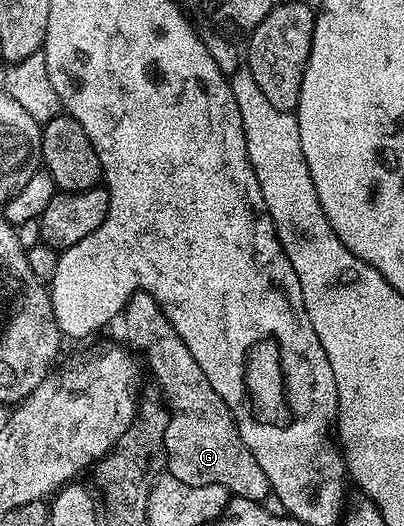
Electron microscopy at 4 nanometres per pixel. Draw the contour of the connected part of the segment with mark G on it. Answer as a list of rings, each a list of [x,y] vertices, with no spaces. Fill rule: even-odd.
[[[137,291],[130,296],[124,311],[119,316],[119,323],[125,326],[126,341],[124,340],[124,342],[134,352],[140,353],[143,359],[143,354],[145,354],[145,359],[149,362],[149,367],[153,370],[153,375],[157,378],[162,393],[165,394],[166,401],[164,400],[164,402],[171,412],[169,424],[165,430],[165,458],[168,474],[192,487],[219,485],[223,489],[227,489],[230,496],[238,499],[250,499],[256,503],[265,501],[265,498],[268,500],[271,492],[267,473],[263,473],[263,469],[259,469],[259,461],[255,461],[255,457],[251,457],[251,453],[243,445],[237,432],[237,425],[233,422],[233,412],[219,397],[219,393],[215,393],[215,389],[207,381],[203,369],[199,369],[195,357],[191,357],[187,345],[183,345],[179,333],[175,333],[171,321],[167,321],[163,309],[159,309],[155,297],[151,297],[146,291]]]

